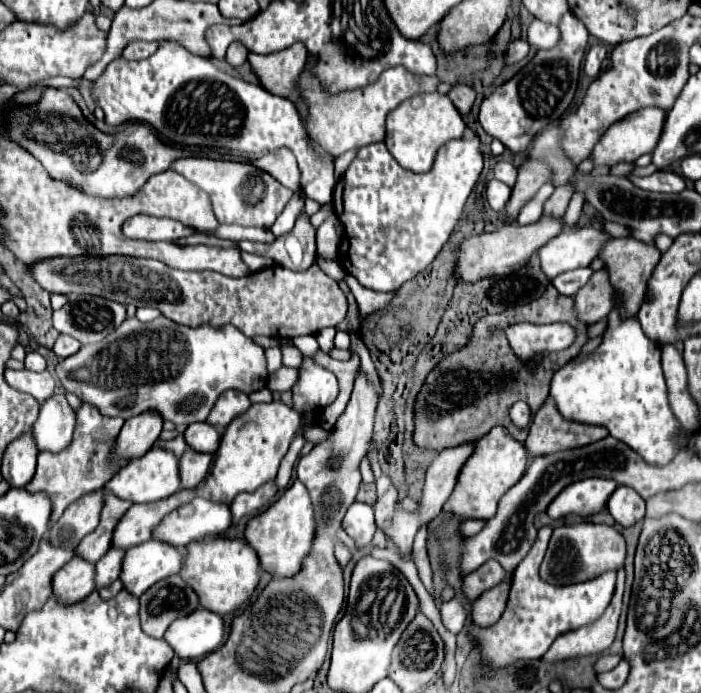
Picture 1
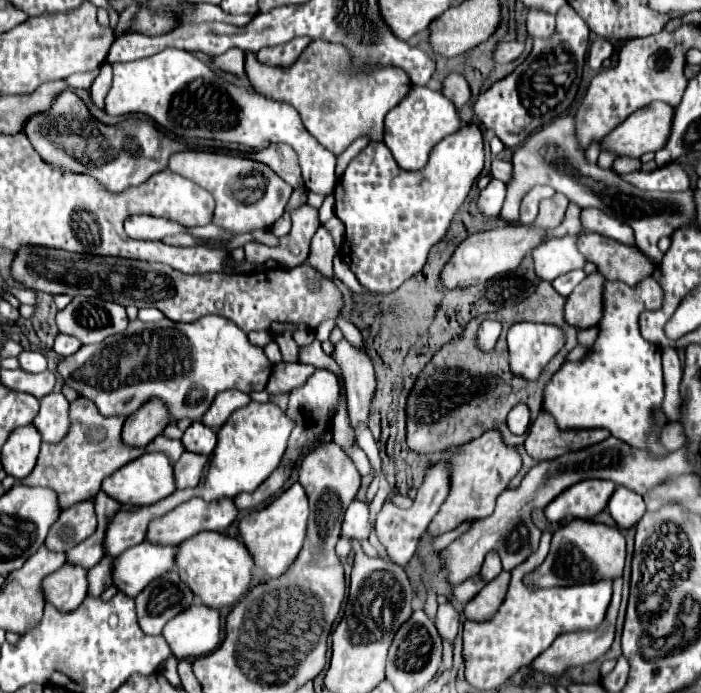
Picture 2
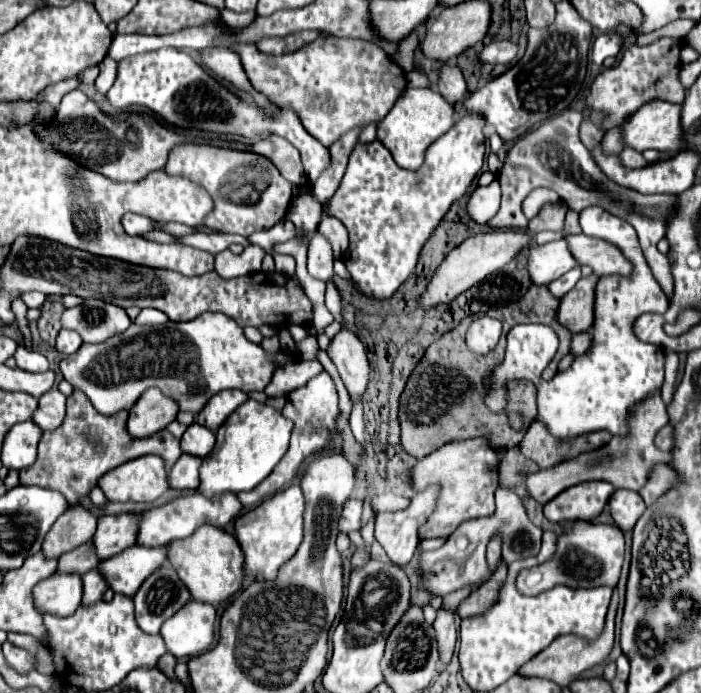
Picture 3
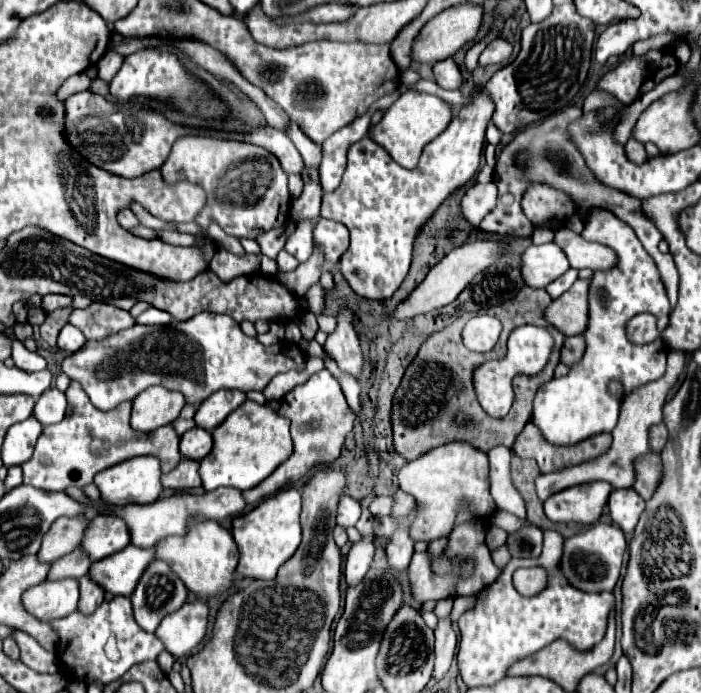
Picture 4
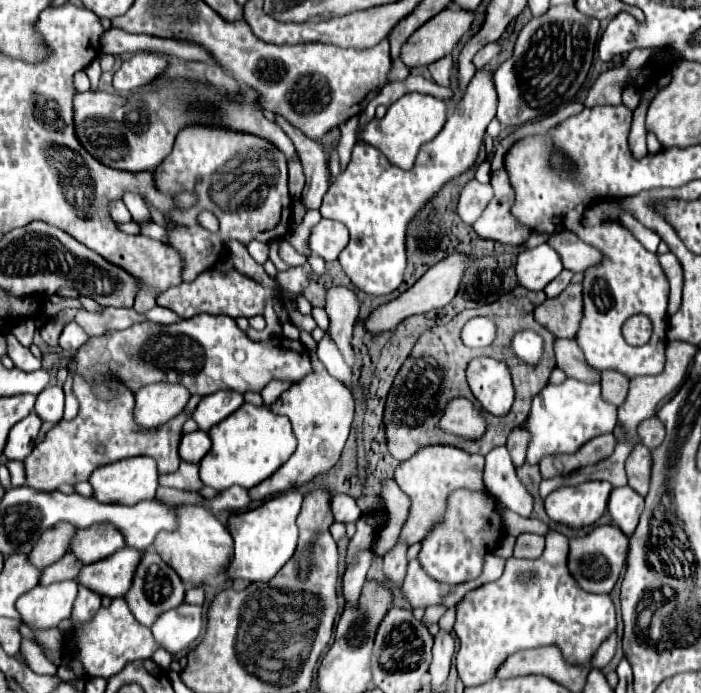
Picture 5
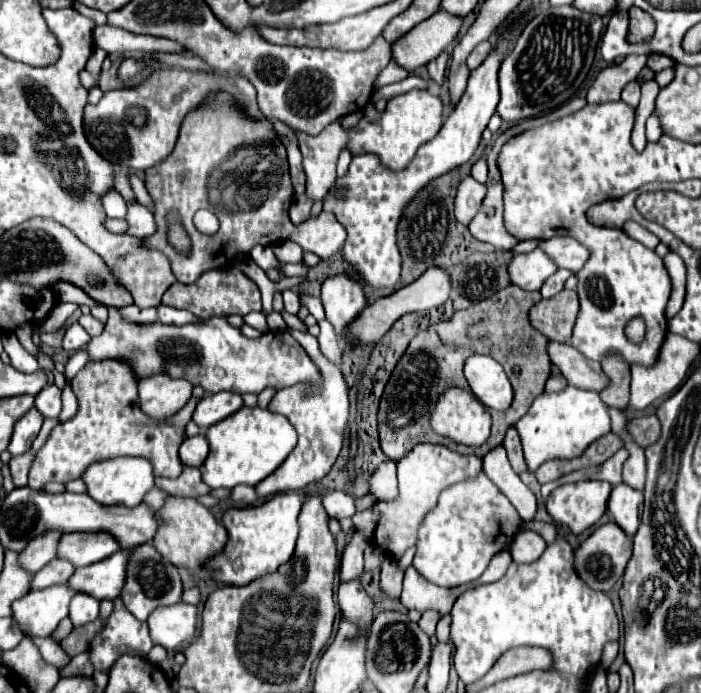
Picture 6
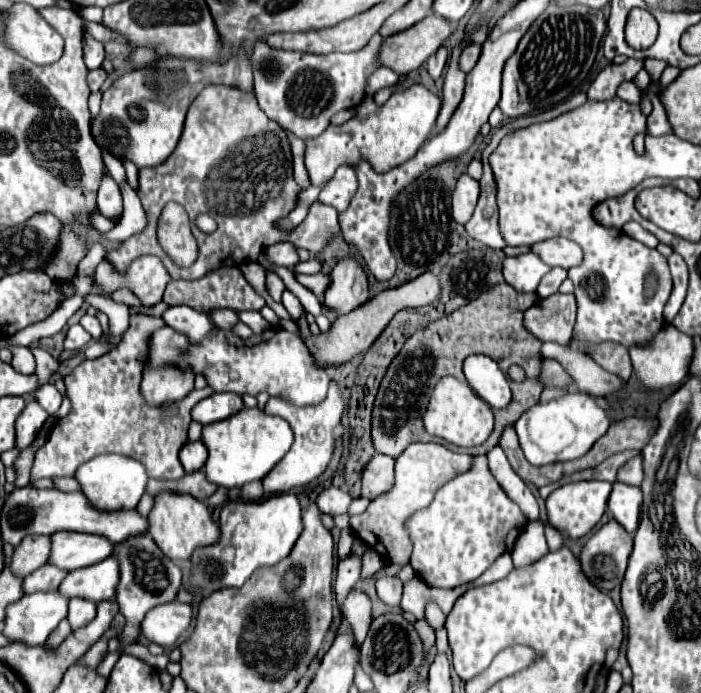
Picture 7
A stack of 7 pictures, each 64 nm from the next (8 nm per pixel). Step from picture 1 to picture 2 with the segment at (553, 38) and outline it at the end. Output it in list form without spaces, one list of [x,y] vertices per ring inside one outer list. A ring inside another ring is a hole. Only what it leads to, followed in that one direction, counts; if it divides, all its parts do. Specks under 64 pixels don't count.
[[[528,8],[528,34],[538,38],[548,38],[554,32],[554,16],[540,10],[540,8]]]

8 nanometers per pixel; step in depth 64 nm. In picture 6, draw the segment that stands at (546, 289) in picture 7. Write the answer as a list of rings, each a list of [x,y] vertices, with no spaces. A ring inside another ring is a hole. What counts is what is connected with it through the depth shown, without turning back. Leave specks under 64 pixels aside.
[[[558,268],[558,270],[556,270],[556,274],[552,274],[552,276],[544,282],[544,286],[540,288],[542,298],[552,298],[554,294],[558,294],[558,292],[564,288],[564,282],[566,282],[570,276],[572,276],[572,272],[570,272],[570,270]]]

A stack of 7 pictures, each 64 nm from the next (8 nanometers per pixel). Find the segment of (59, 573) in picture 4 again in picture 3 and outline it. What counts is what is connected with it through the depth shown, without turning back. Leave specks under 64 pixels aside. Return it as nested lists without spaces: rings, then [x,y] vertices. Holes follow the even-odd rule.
[[[86,542],[82,546],[78,546],[72,552],[66,552],[58,558],[58,568],[56,574],[86,574],[88,570],[94,570],[98,566],[98,558],[94,552],[92,542]]]

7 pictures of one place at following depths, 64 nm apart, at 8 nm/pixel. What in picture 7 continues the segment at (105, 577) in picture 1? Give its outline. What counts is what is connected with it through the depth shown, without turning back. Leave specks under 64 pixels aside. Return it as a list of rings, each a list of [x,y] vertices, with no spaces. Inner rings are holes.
[[[72,598],[68,604],[68,614],[66,620],[70,622],[72,630],[78,630],[86,624],[90,624],[96,616],[96,604],[90,600],[80,600],[80,598]]]

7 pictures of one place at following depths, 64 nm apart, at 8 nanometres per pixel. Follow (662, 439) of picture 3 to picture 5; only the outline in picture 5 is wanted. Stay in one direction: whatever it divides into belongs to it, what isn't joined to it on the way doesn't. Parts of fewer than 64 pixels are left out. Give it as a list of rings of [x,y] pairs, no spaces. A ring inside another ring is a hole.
[[[654,418],[654,420],[644,420],[642,426],[638,426],[638,436],[642,438],[642,444],[644,444],[646,448],[650,448],[650,450],[662,444],[664,434],[666,434],[666,432],[664,432],[664,426],[662,426],[662,422],[660,422],[658,418]]]

